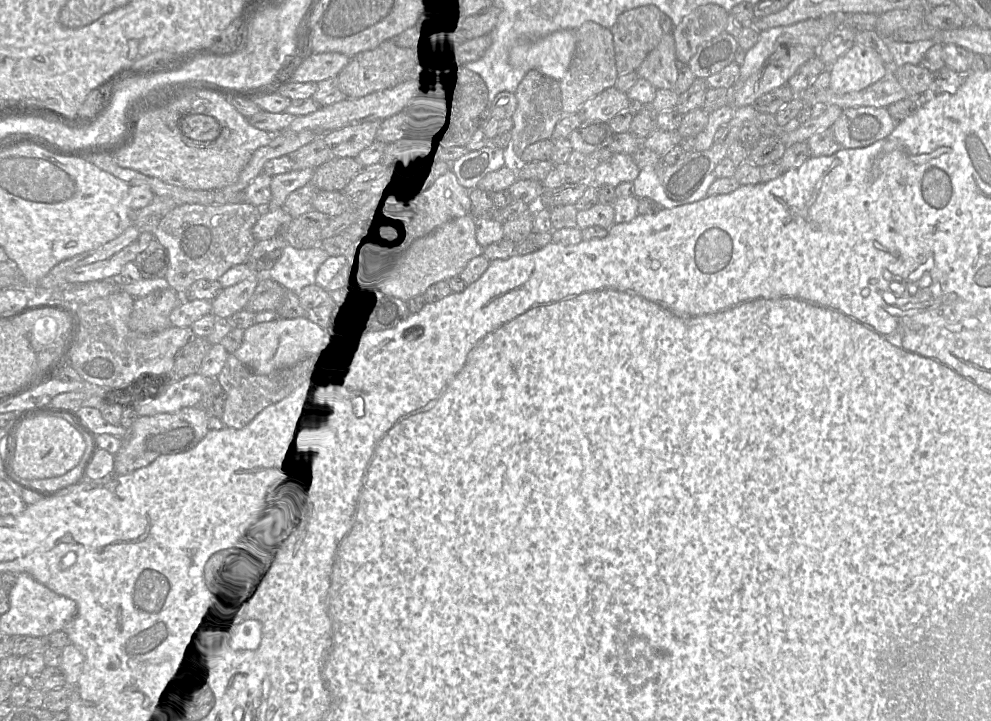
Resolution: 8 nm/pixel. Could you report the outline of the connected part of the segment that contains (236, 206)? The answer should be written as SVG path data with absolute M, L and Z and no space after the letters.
M240 202L223 205L183 204L166 214L156 226L154 239L166 249L169 257L165 279L170 288L182 296L195 281L218 280L230 268L246 263L257 242L252 229L262 211L262 208Z

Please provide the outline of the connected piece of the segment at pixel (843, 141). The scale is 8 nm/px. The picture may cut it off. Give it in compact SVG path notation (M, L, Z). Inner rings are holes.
M854 107L843 109L831 129L842 148L854 149L888 137L895 126L887 108Z

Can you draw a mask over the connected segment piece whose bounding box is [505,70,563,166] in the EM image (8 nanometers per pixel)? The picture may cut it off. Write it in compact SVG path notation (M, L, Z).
M530 70L525 74L514 94L517 99L517 107L511 117L513 127L510 131L510 147L505 151L509 154L511 162L512 159L515 160L516 166L516 162L529 145L551 139L555 125L563 116L563 112L559 81L537 70Z

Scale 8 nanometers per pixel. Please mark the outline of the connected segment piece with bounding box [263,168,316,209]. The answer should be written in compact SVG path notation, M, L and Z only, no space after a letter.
M316 168L292 170L272 177L271 200L263 209L281 208L287 197L295 190L310 183Z

